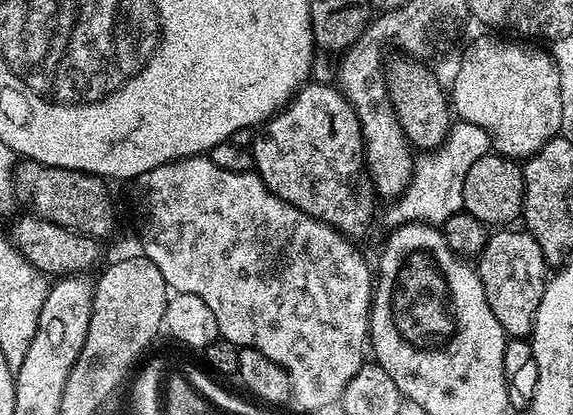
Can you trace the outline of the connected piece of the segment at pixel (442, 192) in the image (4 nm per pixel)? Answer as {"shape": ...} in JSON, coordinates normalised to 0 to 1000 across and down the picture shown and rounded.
{"shape":[[[792,294],[785,304],[785,325],[778,330],[771,354],[752,364],[749,371],[736,371],[723,388],[723,427],[716,434],[716,451],[702,465],[700,475],[686,484],[688,504],[681,511],[682,542],[714,540],[756,540],[770,545],[789,516],[808,508],[810,487],[810,429],[817,410],[824,410],[824,390],[831,390],[841,376],[857,364],[855,325],[838,304],[820,301],[808,294]]]}

